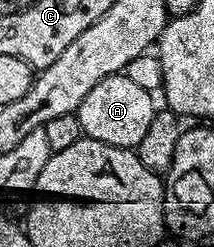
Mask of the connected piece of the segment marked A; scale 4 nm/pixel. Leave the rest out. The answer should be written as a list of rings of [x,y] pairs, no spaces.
[[[123,72],[113,73],[102,79],[98,87],[90,90],[90,95],[82,99],[76,108],[75,115],[80,121],[81,134],[95,141],[101,141],[114,147],[135,150],[138,143],[146,136],[150,127],[150,119],[154,119],[158,108],[157,102],[152,102],[153,94],[149,90],[138,87],[134,79],[130,79]]]

